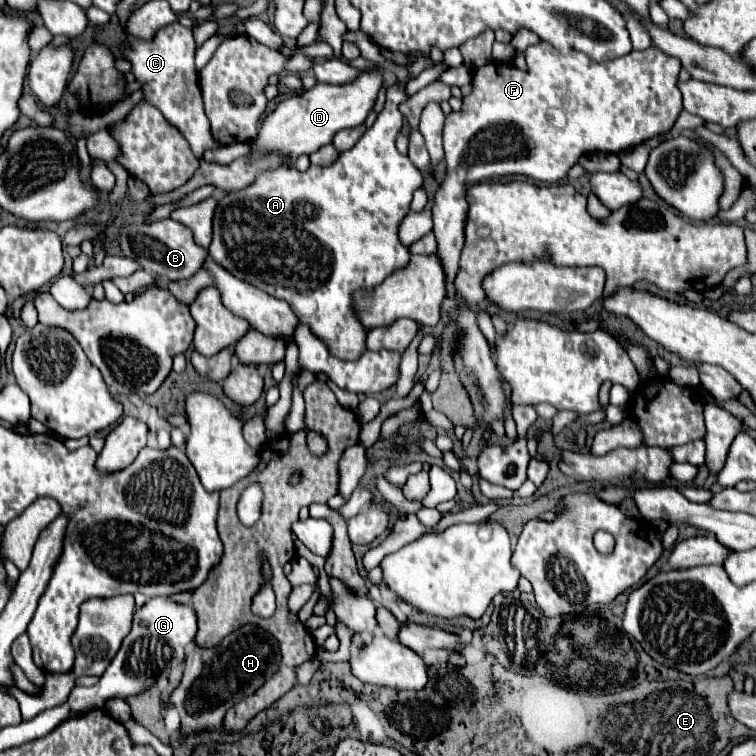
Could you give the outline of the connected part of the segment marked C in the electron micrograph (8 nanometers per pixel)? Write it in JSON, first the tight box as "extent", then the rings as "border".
{"extent":[124,22,220,158],"border":[[[174,22],[168,28],[160,28],[152,40],[134,40],[128,38],[128,48],[124,56],[132,62],[132,72],[136,80],[142,82],[144,98],[152,102],[170,124],[174,124],[184,138],[188,140],[192,152],[202,158],[206,148],[218,148],[220,144],[210,134],[210,124],[202,108],[200,88],[198,88],[198,70],[194,66],[194,38],[192,30]]]}

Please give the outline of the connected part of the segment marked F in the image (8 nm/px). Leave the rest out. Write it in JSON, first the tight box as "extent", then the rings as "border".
{"extent":[434,40,682,298],"border":[[[540,40],[538,44],[534,46],[528,46],[526,48],[526,66],[528,70],[520,70],[518,66],[514,64],[508,64],[508,62],[498,62],[498,60],[492,60],[480,68],[476,68],[476,72],[472,74],[472,92],[468,96],[464,96],[464,104],[462,104],[462,112],[450,112],[446,116],[446,126],[444,126],[444,152],[446,152],[446,164],[448,164],[448,172],[446,172],[446,178],[442,180],[442,188],[436,192],[436,206],[434,206],[434,236],[436,236],[436,242],[438,242],[438,250],[436,250],[436,256],[440,258],[440,264],[444,268],[444,274],[446,274],[446,296],[448,298],[456,298],[456,286],[454,286],[454,280],[456,280],[456,274],[458,274],[458,260],[460,260],[460,250],[462,250],[462,244],[464,244],[464,220],[466,220],[466,210],[468,210],[468,204],[466,204],[466,198],[462,192],[462,188],[474,184],[474,182],[482,182],[486,178],[494,178],[494,176],[512,176],[512,174],[522,174],[522,176],[528,176],[528,178],[534,178],[534,180],[540,180],[540,182],[548,182],[548,184],[556,184],[560,180],[564,180],[570,172],[570,168],[584,156],[584,154],[592,154],[592,152],[610,152],[610,154],[618,154],[620,150],[628,150],[628,148],[634,148],[638,144],[642,144],[644,140],[660,134],[660,132],[668,132],[674,122],[678,120],[680,112],[682,112],[682,94],[676,86],[678,82],[678,72],[682,68],[682,64],[674,58],[674,56],[668,56],[664,54],[660,48],[652,46],[648,50],[632,50],[630,54],[626,56],[620,56],[620,58],[614,58],[614,60],[594,60],[590,58],[588,54],[584,52],[570,52],[570,54],[564,54],[560,50],[556,50],[550,42],[546,40]]]}

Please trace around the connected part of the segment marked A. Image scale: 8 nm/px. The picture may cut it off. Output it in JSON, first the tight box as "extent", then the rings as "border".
{"extent":[208,82,422,360],"border":[[[396,82],[388,88],[386,104],[374,126],[364,132],[352,150],[340,152],[336,164],[328,168],[310,166],[304,174],[296,168],[262,172],[248,188],[226,194],[214,214],[214,240],[208,248],[212,260],[266,294],[284,298],[300,322],[308,324],[318,338],[324,338],[338,358],[354,360],[364,352],[366,330],[352,314],[352,292],[380,284],[410,262],[410,250],[398,240],[398,224],[410,212],[412,192],[422,184],[422,174],[396,150],[396,136],[404,122],[398,104],[408,98],[406,84]]]}

